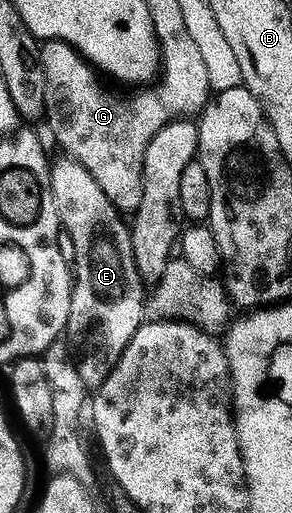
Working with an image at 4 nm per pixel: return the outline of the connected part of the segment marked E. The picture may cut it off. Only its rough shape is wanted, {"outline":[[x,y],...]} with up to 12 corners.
{"outline":[[75,158],[50,163],[72,238],[64,334],[87,388],[146,316],[123,211]]}

